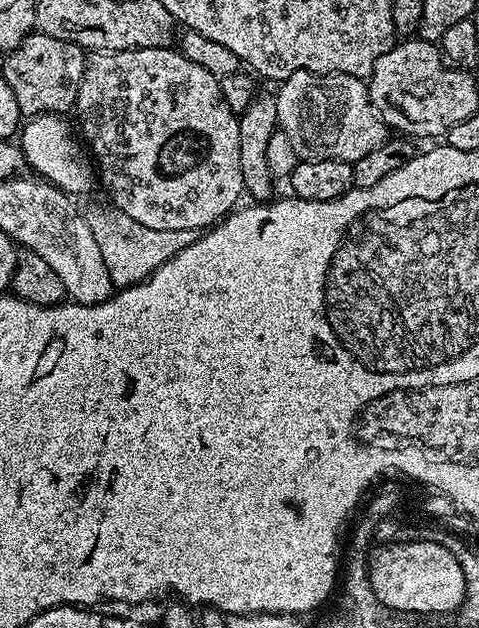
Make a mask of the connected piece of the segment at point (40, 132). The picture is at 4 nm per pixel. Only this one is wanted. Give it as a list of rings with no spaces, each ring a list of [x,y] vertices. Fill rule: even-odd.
[[[47,113],[43,117],[30,118],[21,129],[23,156],[26,164],[30,168],[32,165],[36,169],[34,172],[42,180],[51,182],[64,193],[68,195],[87,193],[91,189],[91,184],[96,184],[97,173],[93,168],[92,158],[89,156],[88,150],[81,144],[76,130],[74,128],[71,130],[63,121],[66,120],[62,116],[53,113]]]

